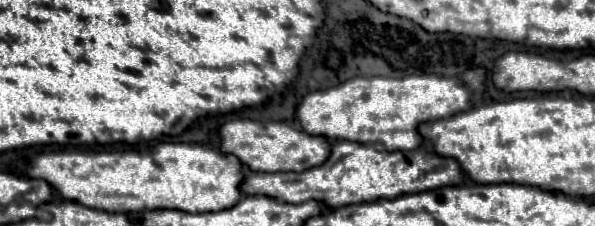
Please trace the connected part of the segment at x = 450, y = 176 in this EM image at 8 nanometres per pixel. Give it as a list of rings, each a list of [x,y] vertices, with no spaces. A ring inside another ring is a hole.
[[[335,141],[323,165],[305,169],[301,173],[247,173],[239,189],[243,195],[265,195],[283,203],[305,203],[313,199],[329,209],[335,209],[379,199],[395,199],[399,195],[429,191],[435,187],[455,185],[461,181],[463,173],[455,159],[439,157],[423,147],[405,153],[405,151],[377,151],[373,145]]]

